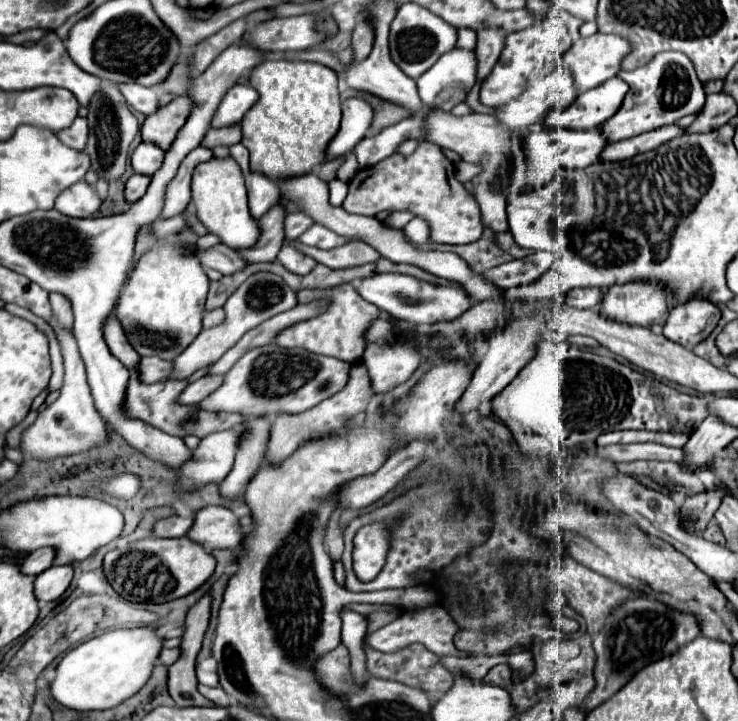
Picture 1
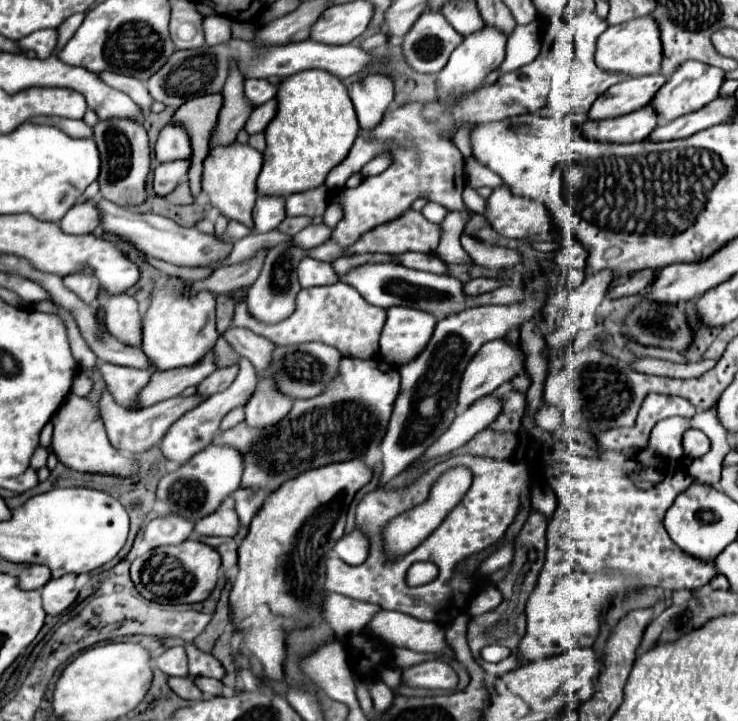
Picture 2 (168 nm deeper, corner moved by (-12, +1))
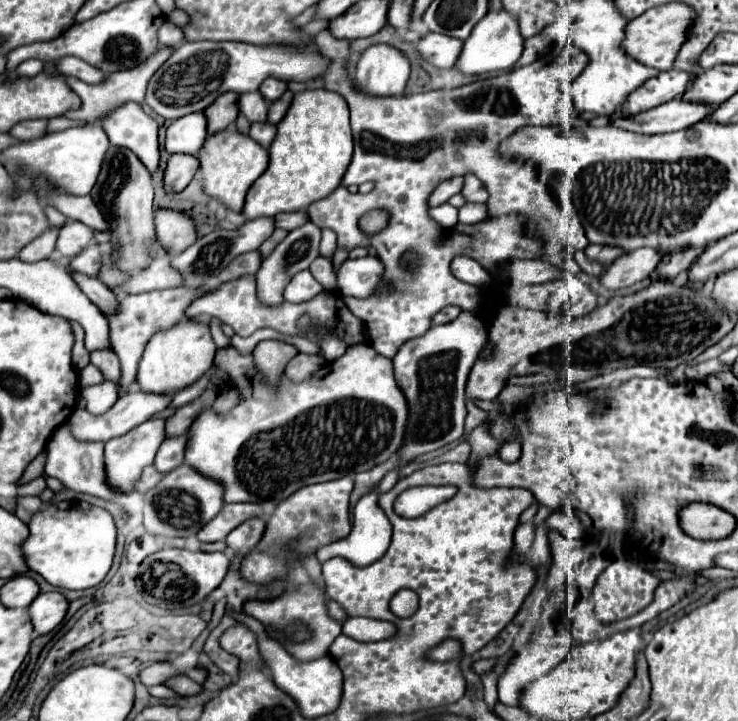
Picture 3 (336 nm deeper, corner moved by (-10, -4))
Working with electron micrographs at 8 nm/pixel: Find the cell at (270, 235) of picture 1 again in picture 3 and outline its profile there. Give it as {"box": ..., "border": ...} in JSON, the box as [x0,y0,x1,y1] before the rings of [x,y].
{"box":[108,287,214,395],"border":[[[176,287],[176,289],[164,289],[164,291],[148,291],[148,293],[138,293],[138,295],[126,295],[120,299],[120,307],[114,315],[108,317],[110,323],[110,339],[114,343],[114,353],[120,359],[122,365],[122,383],[120,383],[120,395],[130,389],[130,385],[136,381],[136,369],[140,355],[144,353],[144,345],[148,343],[150,335],[158,329],[168,329],[182,321],[186,317],[188,305],[210,293],[214,289],[210,287],[200,287],[200,289],[190,289],[190,287]]]}

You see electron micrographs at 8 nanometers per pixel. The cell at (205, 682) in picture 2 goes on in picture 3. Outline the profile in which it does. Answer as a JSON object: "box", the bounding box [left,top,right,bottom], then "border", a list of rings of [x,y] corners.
{"box":[166,675,202,695],"border":[[[178,675],[178,677],[170,679],[170,681],[166,681],[166,685],[170,689],[174,689],[176,693],[180,693],[180,695],[198,695],[202,691],[202,685],[196,683],[196,681],[192,681],[186,675]]]}

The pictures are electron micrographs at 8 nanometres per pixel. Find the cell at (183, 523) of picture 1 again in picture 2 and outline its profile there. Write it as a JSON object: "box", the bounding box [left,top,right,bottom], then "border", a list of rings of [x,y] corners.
{"box":[144,516,194,548],"border":[[[164,516],[152,520],[144,528],[144,540],[148,542],[150,548],[158,546],[170,546],[170,544],[180,544],[190,538],[194,524],[188,522],[186,518],[180,516]]]}

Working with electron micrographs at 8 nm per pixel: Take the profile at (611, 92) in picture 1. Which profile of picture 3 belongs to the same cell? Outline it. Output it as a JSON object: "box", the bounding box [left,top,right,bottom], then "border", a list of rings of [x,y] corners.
{"box":[618,69,690,115],"border":[[[670,69],[666,73],[658,73],[656,77],[648,79],[642,87],[632,91],[626,97],[626,103],[622,103],[618,111],[622,115],[634,115],[638,111],[648,111],[652,107],[658,107],[682,95],[688,85],[690,85],[690,75],[686,75],[684,71]]]}

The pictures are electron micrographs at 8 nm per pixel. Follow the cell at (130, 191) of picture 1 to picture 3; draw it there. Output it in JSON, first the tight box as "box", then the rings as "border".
{"box":[164,155,198,193],"border":[[[172,155],[164,169],[164,189],[170,193],[182,191],[194,177],[198,159],[192,155]]]}

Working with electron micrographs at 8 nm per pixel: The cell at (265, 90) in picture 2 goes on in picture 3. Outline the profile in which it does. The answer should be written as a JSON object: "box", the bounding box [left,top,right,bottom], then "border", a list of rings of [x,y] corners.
{"box":[258,79,286,103],"border":[[[266,79],[264,83],[262,83],[262,87],[258,89],[260,93],[262,93],[262,97],[268,101],[268,103],[272,103],[272,101],[276,101],[284,91],[286,91],[286,83],[284,81],[280,81],[280,79]]]}

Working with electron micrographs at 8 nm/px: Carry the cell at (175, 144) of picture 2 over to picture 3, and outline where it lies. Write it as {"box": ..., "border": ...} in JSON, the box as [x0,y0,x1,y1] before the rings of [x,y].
{"box":[166,113,206,155],"border":[[[190,113],[176,119],[166,129],[166,151],[170,155],[196,155],[206,141],[206,119],[202,113]]]}

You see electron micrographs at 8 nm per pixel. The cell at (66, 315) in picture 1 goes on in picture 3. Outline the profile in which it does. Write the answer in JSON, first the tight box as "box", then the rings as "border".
{"box":[70,245,102,277],"border":[[[90,245],[88,249],[84,249],[80,255],[76,255],[70,261],[70,271],[82,273],[86,277],[98,277],[100,265],[102,265],[102,257],[98,253],[98,247],[96,245]]]}

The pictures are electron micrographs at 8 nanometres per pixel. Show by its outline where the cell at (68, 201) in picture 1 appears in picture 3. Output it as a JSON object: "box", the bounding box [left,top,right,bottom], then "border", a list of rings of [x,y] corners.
{"box":[56,221,94,257],"border":[[[68,221],[60,229],[60,235],[56,241],[56,251],[64,257],[74,257],[90,245],[92,237],[94,237],[94,231],[90,227],[86,227],[84,223],[78,223],[78,221]]]}

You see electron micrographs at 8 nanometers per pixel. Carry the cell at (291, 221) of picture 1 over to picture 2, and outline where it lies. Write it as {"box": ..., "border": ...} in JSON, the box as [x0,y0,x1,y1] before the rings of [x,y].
{"box":[278,216,312,236],"border":[[[298,216],[298,218],[284,218],[284,220],[280,222],[278,230],[280,230],[282,234],[296,236],[296,234],[298,234],[302,228],[306,228],[310,222],[312,222],[312,220],[310,220],[310,218],[306,218],[306,216]]]}

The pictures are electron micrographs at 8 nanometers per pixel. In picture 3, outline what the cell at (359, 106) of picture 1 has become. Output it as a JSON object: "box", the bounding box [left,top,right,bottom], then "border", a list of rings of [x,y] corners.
{"box":[354,45,410,97],"border":[[[390,45],[368,47],[358,61],[354,73],[354,87],[368,97],[402,95],[410,75],[408,59]]]}

